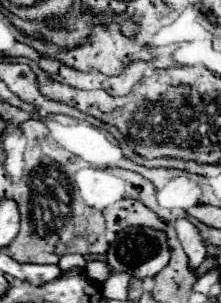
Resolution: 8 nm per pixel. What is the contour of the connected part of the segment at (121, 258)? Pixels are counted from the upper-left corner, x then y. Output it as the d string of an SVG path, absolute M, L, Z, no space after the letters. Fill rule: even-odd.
M126 228L110 244L106 262L112 272L126 272L134 278L156 276L170 258L166 236L152 228Z

